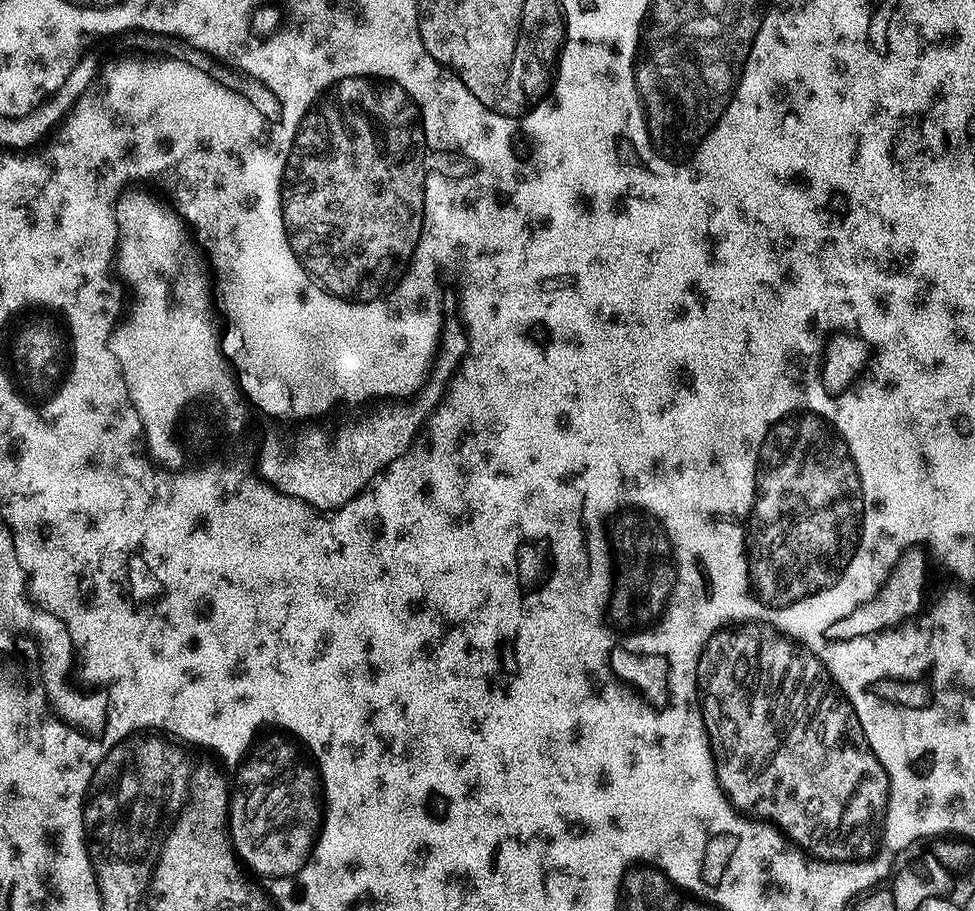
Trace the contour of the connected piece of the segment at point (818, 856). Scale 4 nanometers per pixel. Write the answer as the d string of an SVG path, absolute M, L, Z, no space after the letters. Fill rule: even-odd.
M732 616L732 620L720 620L720 624L704 636L704 644L700 644L696 657L698 664L692 664L692 700L696 700L700 728L704 728L704 748L710 748L712 780L716 780L720 800L728 804L728 812L732 812L736 820L744 820L744 824L756 824L756 828L776 832L776 840L784 844L784 852L796 852L804 864L816 864L816 868L820 868L820 864L832 864L832 868L864 868L864 864L876 864L876 860L884 856L884 844L888 844L892 787L882 782L876 744L872 744L872 736L866 735L868 728L864 728L864 720L860 720L856 700L852 700L852 696L848 696L848 688L836 680L836 672L828 668L828 660L824 660L824 656L808 644L808 640L800 640L796 632L788 632L788 628L780 628L776 620L764 620L764 616Z

